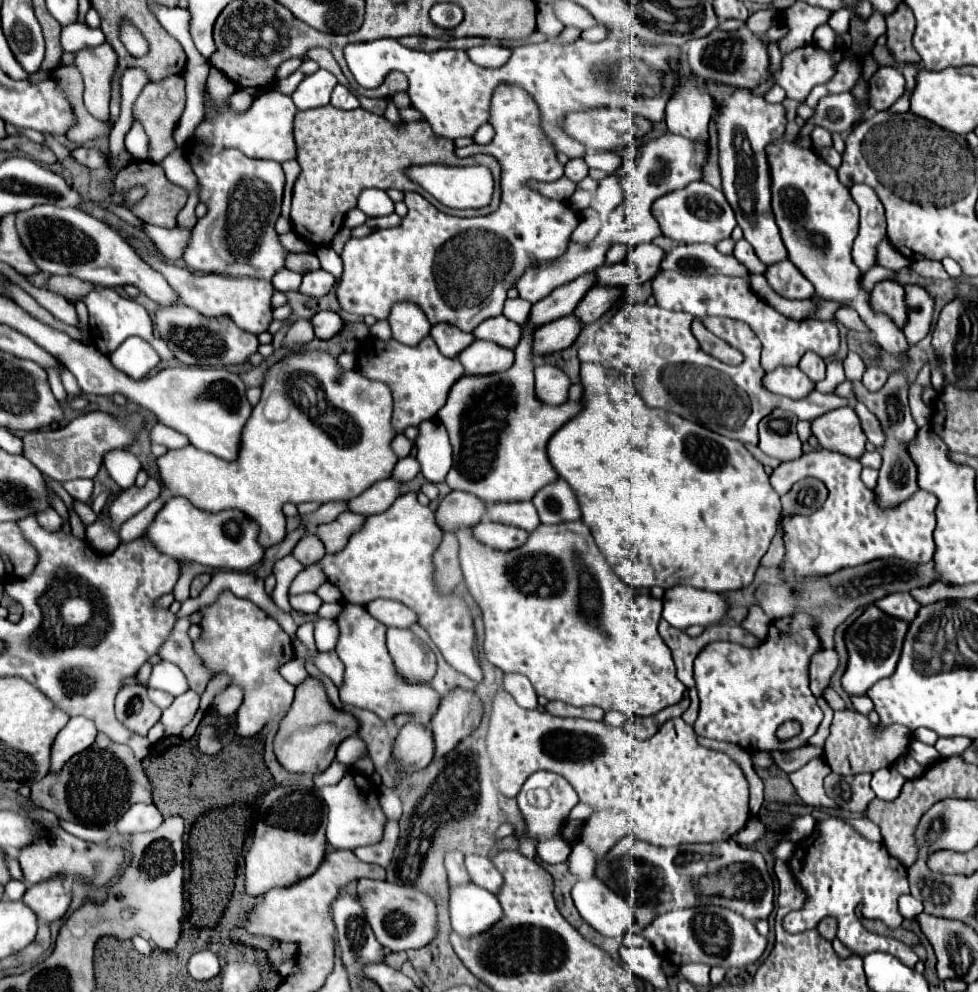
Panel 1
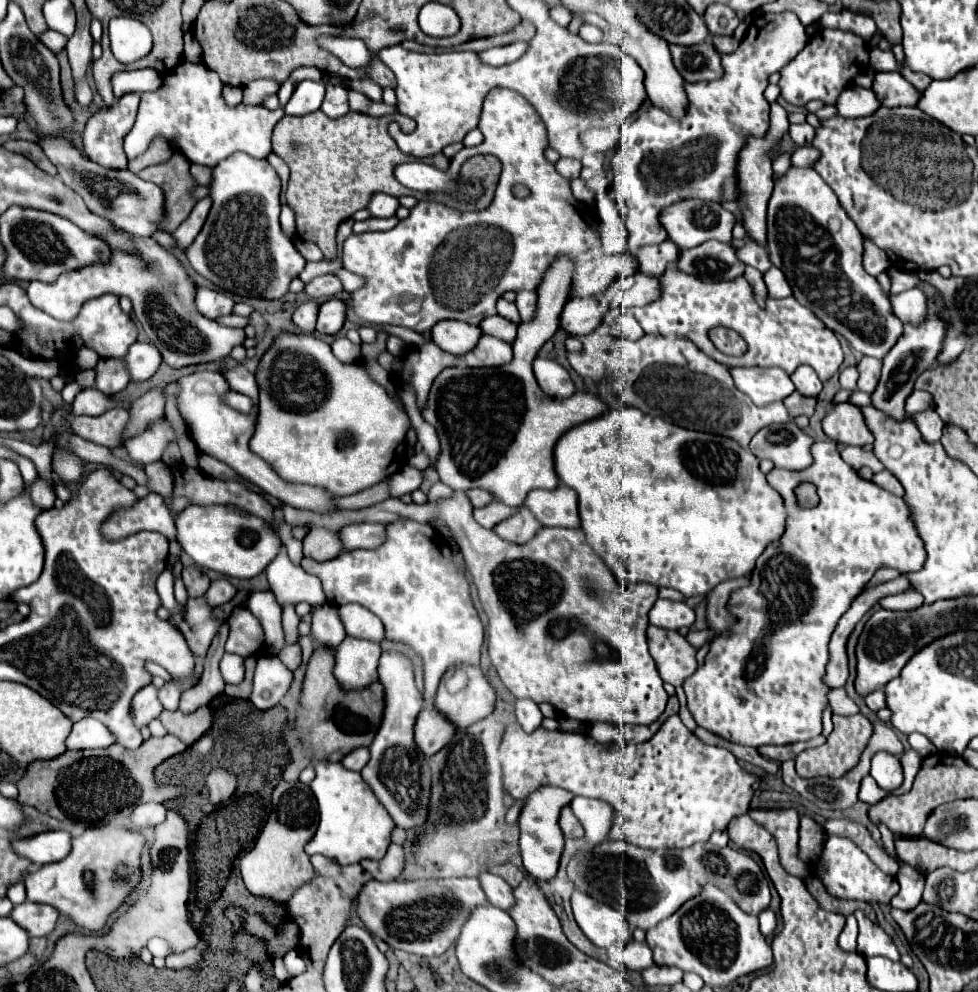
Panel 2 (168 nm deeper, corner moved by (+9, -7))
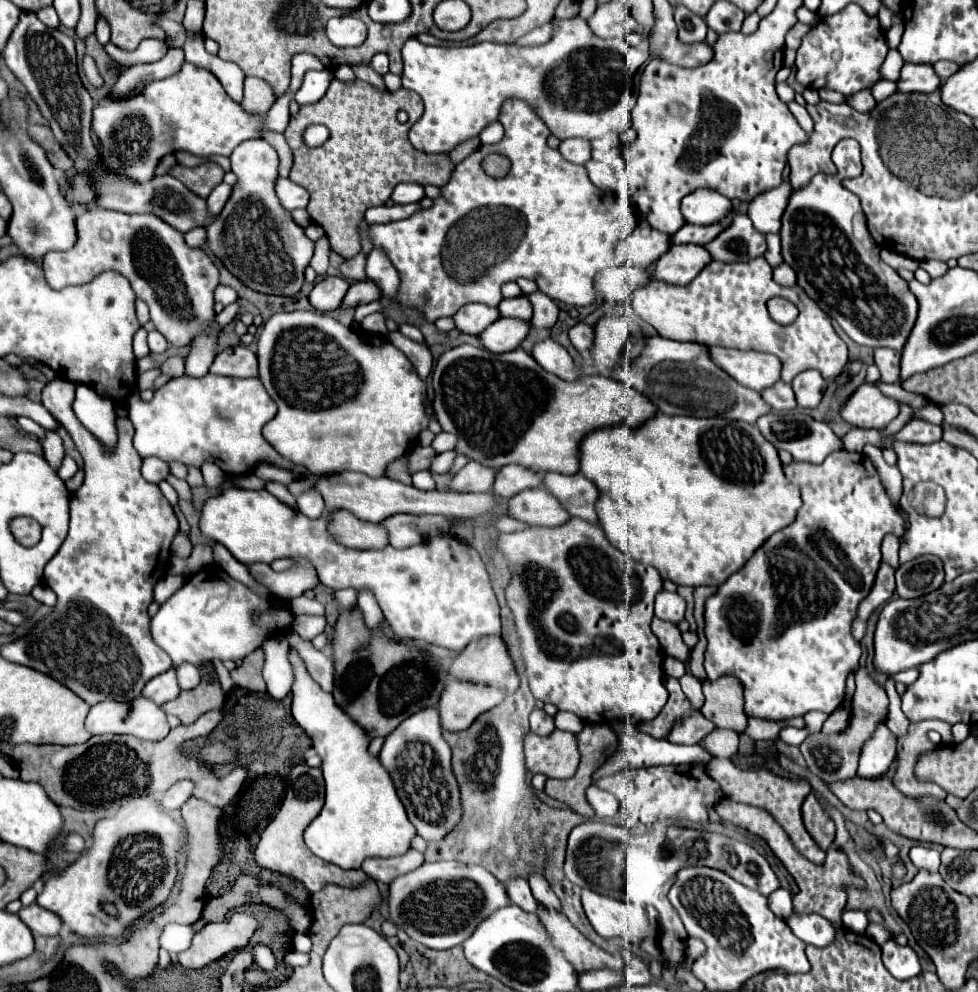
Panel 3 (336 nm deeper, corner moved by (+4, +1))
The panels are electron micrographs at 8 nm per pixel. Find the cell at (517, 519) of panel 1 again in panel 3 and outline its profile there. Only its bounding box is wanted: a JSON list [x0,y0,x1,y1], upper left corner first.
[291,466,497,522]

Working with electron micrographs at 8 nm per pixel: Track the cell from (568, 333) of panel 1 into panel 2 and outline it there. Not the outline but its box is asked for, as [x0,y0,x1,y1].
[562,294,608,336]

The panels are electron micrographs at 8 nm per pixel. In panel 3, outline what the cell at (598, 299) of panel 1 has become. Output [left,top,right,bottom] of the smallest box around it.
[647,244,711,286]

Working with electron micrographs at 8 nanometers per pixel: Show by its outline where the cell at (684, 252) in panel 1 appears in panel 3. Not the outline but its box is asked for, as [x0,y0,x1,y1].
[705,216,765,262]

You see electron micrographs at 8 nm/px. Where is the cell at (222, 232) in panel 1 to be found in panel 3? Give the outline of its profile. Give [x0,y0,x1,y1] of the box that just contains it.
[205,138,313,296]

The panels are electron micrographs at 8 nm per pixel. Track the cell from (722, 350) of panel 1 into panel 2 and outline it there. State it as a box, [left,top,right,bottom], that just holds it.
[632,263,844,382]

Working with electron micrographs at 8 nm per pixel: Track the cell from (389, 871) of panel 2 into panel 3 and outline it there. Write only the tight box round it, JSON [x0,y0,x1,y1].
[363,848,423,884]

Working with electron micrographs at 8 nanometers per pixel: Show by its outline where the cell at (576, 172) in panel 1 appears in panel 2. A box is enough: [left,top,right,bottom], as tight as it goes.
[556,158,582,178]

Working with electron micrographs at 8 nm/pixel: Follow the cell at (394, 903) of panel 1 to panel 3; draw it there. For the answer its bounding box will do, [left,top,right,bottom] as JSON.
[387,862,507,950]

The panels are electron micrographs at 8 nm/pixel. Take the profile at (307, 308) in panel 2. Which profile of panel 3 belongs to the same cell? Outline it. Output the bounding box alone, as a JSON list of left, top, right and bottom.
[309,276,349,312]

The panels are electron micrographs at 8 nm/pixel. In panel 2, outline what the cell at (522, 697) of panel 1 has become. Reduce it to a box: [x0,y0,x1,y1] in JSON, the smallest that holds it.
[516,700,542,732]

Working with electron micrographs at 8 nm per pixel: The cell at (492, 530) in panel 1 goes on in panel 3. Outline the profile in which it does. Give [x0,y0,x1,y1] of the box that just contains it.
[509,488,569,526]

